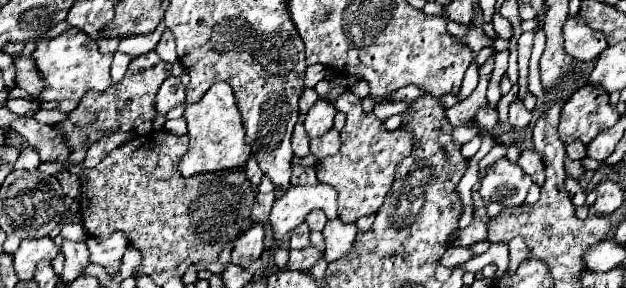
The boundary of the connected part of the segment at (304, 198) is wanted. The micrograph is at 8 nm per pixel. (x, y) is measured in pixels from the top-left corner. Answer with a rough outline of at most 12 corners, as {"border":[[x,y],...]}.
{"border":[[296,185],[274,201],[276,239],[298,227],[314,209],[338,215],[330,185]]}

